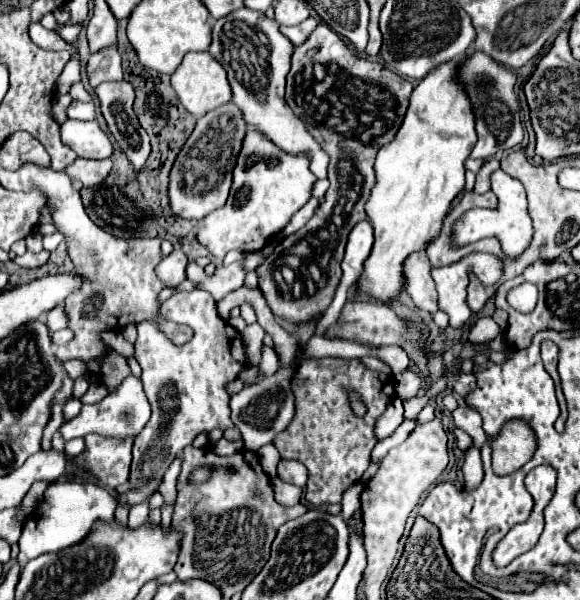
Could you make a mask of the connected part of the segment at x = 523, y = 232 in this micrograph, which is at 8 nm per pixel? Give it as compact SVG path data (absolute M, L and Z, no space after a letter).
M496 171L492 175L492 191L498 197L498 209L496 211L488 211L488 209L475 208L467 211L452 225L452 247L464 247L468 243L474 243L482 239L482 237L490 237L496 235L500 239L502 251L510 257L510 259L518 259L530 245L533 236L532 219L528 215L526 209L526 192L520 181L510 177L504 171Z

